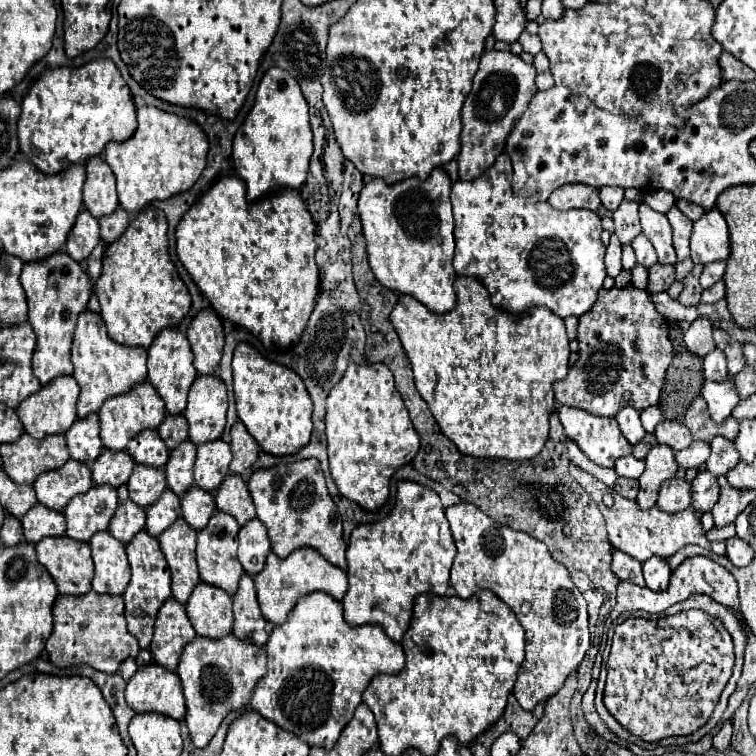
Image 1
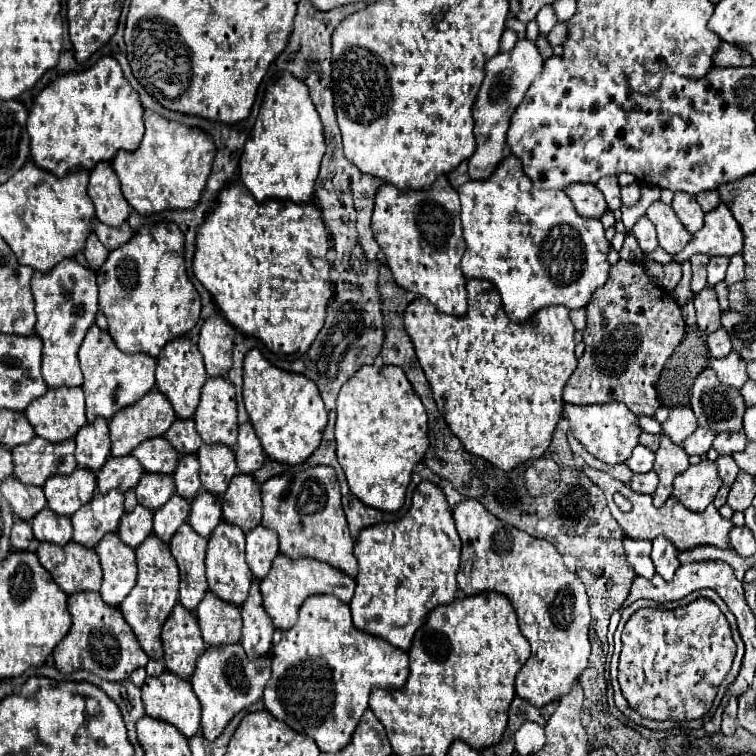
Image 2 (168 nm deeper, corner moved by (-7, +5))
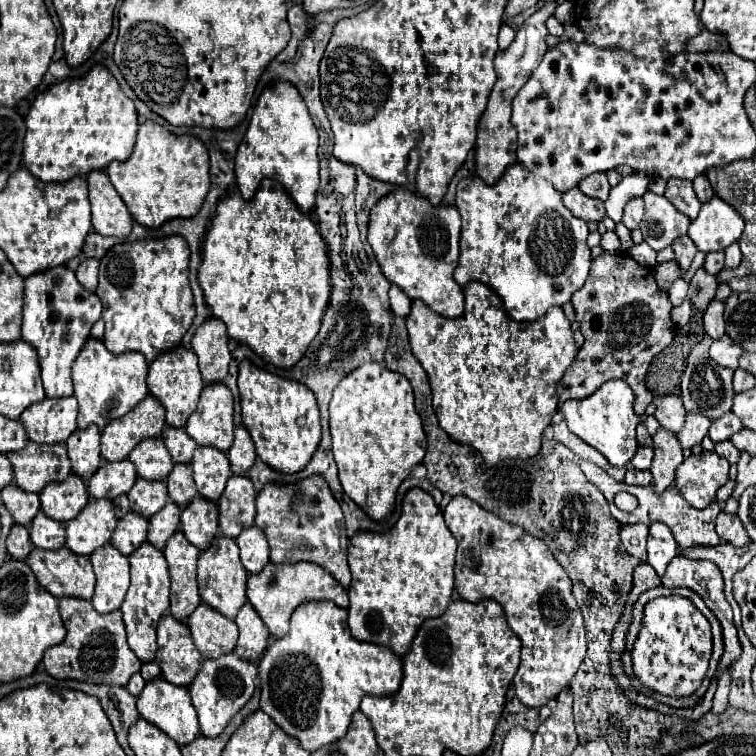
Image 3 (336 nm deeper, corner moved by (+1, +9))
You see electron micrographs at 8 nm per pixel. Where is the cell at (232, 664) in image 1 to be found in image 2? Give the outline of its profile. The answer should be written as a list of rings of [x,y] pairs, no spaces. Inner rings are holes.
[[[225,644],[225,646],[207,646],[201,658],[197,660],[195,672],[189,678],[201,708],[203,708],[203,718],[201,718],[201,734],[207,740],[215,740],[229,720],[243,708],[251,706],[257,702],[263,694],[263,688],[267,680],[271,678],[271,658],[269,656],[259,656],[255,660],[249,660],[243,646],[237,644]]]

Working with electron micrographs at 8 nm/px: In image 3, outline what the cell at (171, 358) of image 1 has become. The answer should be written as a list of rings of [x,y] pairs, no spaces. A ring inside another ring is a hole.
[[[177,346],[175,350],[163,352],[157,360],[151,362],[149,366],[149,376],[147,376],[147,386],[149,392],[163,404],[165,408],[165,422],[167,426],[183,428],[191,412],[197,408],[199,394],[203,390],[203,378],[197,368],[197,356],[191,350],[185,350],[183,346]]]

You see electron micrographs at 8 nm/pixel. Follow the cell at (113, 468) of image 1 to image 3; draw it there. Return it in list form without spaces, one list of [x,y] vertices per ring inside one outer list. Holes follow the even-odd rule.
[[[129,460],[121,462],[105,462],[93,478],[89,478],[89,494],[93,498],[115,500],[121,494],[127,494],[135,484],[137,474],[135,466]]]

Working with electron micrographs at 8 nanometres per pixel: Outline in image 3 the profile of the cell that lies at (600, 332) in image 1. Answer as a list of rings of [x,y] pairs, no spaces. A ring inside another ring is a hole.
[[[601,252],[591,260],[591,272],[583,288],[571,296],[571,304],[587,342],[557,386],[561,402],[587,398],[607,380],[621,378],[635,392],[635,414],[645,414],[645,408],[653,402],[653,394],[645,386],[645,374],[651,360],[673,342],[675,328],[669,316],[673,306],[667,292],[657,288],[651,268],[639,266],[633,258],[623,254]]]

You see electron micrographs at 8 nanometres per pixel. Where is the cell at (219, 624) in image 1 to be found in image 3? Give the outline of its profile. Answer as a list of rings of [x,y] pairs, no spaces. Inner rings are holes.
[[[201,602],[197,606],[197,610],[189,616],[187,626],[203,658],[219,658],[235,650],[237,624],[207,604]]]

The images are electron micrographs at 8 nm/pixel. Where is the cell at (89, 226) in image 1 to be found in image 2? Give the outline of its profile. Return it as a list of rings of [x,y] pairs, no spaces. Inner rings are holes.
[[[91,230],[91,234],[87,236],[87,240],[85,240],[85,248],[83,248],[83,254],[85,254],[85,258],[87,258],[91,270],[101,268],[101,264],[105,262],[105,258],[107,258],[109,252],[105,250],[105,246],[101,246],[101,242],[99,242],[95,230]]]

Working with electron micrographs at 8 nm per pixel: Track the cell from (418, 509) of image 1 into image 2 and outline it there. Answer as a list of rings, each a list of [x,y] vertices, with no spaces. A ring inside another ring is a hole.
[[[421,482],[413,494],[413,504],[409,512],[397,522],[383,522],[359,532],[355,544],[355,558],[359,562],[357,574],[357,588],[351,600],[351,614],[353,624],[363,632],[373,636],[381,636],[389,640],[393,646],[407,650],[411,646],[411,638],[417,628],[425,622],[429,608],[437,604],[449,604],[457,592],[457,570],[459,570],[459,554],[461,554],[461,540],[455,530],[455,520],[451,516],[449,504],[445,502],[445,494],[441,494],[439,486],[431,482]]]

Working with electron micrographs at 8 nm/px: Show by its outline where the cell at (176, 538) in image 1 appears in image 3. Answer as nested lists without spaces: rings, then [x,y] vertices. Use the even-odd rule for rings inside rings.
[[[183,532],[173,534],[163,550],[171,572],[171,608],[175,620],[185,622],[201,604],[197,594],[197,558],[199,550],[187,542]]]

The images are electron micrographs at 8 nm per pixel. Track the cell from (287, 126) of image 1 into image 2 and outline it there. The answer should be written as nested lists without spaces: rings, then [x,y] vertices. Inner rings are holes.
[[[279,72],[273,84],[265,90],[265,98],[251,130],[251,138],[247,138],[245,142],[245,150],[239,162],[243,184],[247,186],[255,202],[307,202],[313,198],[313,188],[323,154],[325,140],[321,120],[309,96],[309,88],[293,74]]]

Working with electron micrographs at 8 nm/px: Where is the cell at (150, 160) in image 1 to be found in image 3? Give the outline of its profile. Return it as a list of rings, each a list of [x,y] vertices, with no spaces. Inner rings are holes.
[[[151,120],[139,126],[131,158],[127,162],[111,162],[107,176],[133,220],[145,228],[159,228],[173,218],[193,218],[211,186],[205,144],[195,136],[175,136]]]

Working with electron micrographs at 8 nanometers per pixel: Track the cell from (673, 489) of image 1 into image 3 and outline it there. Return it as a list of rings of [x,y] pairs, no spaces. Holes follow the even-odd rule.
[[[703,450],[677,468],[675,486],[693,508],[707,508],[717,500],[717,490],[729,480],[729,462],[717,452]]]

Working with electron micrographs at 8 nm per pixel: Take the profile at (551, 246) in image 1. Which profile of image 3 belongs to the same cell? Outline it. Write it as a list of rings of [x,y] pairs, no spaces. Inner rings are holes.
[[[513,164],[509,166],[509,170],[505,170],[505,174],[499,178],[499,182],[495,186],[487,186],[479,176],[471,176],[471,178],[463,178],[457,184],[457,210],[461,214],[461,256],[459,256],[459,266],[455,270],[455,280],[459,286],[467,286],[469,282],[481,282],[485,286],[489,286],[493,292],[497,292],[501,296],[501,300],[505,302],[505,310],[509,312],[509,316],[517,322],[533,322],[537,318],[541,318],[541,314],[545,314],[547,308],[551,306],[563,306],[565,302],[571,300],[571,294],[577,292],[583,284],[585,278],[589,274],[589,264],[591,264],[591,250],[587,246],[587,222],[581,222],[579,218],[575,218],[561,202],[561,192],[555,190],[547,180],[537,180],[533,172],[529,172],[523,164]]]

